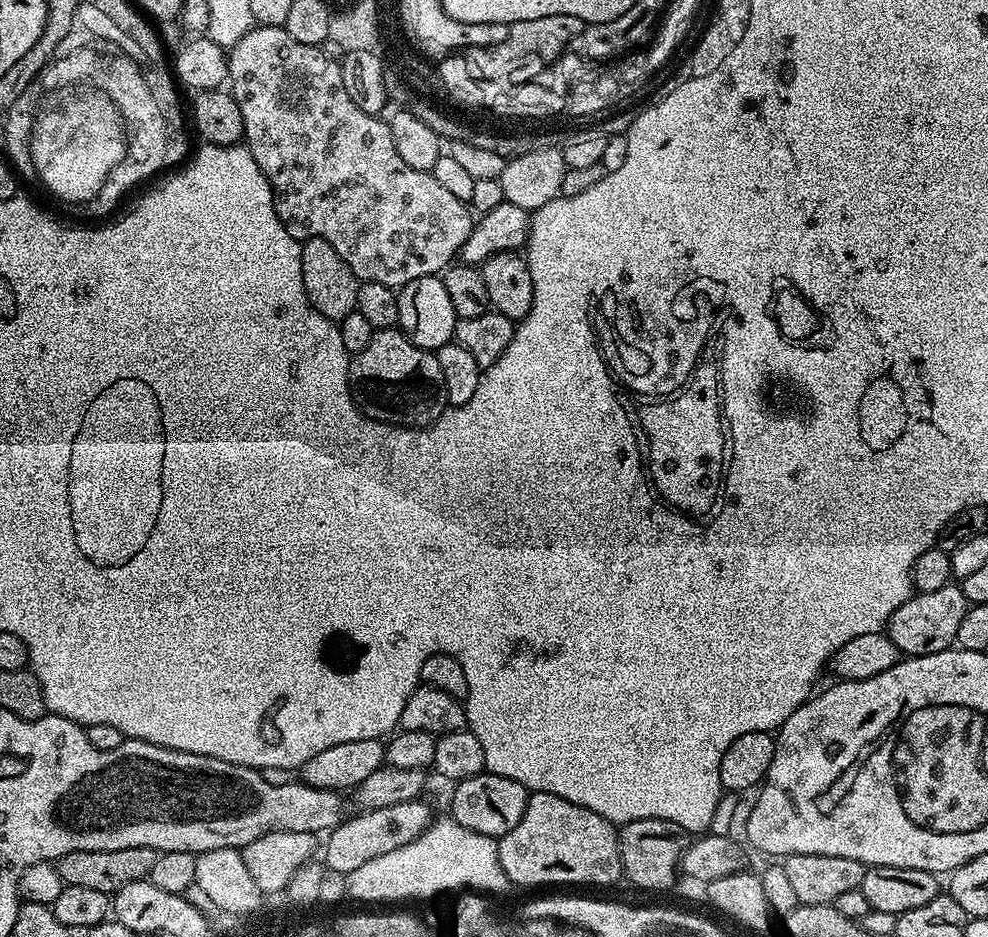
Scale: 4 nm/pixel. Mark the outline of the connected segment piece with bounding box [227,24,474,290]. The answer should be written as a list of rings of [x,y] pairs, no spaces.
[[[262,24],[249,28],[248,33],[227,53],[227,83],[230,85],[232,96],[242,110],[246,147],[254,158],[254,162],[258,162],[258,170],[268,180],[274,210],[282,226],[298,241],[322,238],[330,242],[330,246],[338,250],[342,262],[350,266],[350,270],[360,282],[382,282],[382,286],[390,286],[399,290],[404,285],[414,282],[414,278],[426,278],[443,273],[444,269],[459,257],[466,238],[470,238],[472,233],[474,216],[469,205],[465,201],[454,198],[454,194],[446,191],[431,172],[414,170],[406,166],[406,162],[402,162],[398,150],[394,150],[394,138],[390,138],[388,120],[366,114],[366,110],[357,106],[352,95],[346,90],[346,82],[342,82],[341,61],[337,57],[335,60],[334,57],[327,56],[324,50],[323,47],[315,44],[303,44],[297,42],[295,38],[290,38],[290,34],[284,27]]]

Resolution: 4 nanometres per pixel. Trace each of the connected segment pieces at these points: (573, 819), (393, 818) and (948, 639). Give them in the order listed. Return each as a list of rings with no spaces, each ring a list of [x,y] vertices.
[[[545,792],[529,795],[522,822],[518,822],[518,826],[514,826],[514,830],[505,836],[499,837],[496,849],[502,870],[513,885],[525,884],[532,888],[535,884],[612,884],[622,876],[617,825],[594,814],[594,810],[574,806],[574,802],[566,802],[566,798]]]
[[[423,799],[398,802],[398,806],[382,806],[382,810],[370,810],[369,812],[360,810],[355,813],[357,816],[349,815],[341,820],[340,825],[327,833],[325,840],[328,841],[325,844],[323,841],[322,844],[322,852],[324,848],[322,863],[325,869],[329,873],[341,872],[341,874],[347,874],[358,870],[358,866],[363,866],[365,862],[370,862],[373,858],[379,858],[382,854],[390,854],[390,850],[398,850],[398,846],[406,846],[406,842],[416,839],[433,819],[434,813],[424,803]]]
[[[955,583],[942,586],[942,590],[916,592],[888,619],[886,635],[896,649],[905,657],[938,654],[956,643],[958,626],[967,614],[970,605],[964,592]]]

